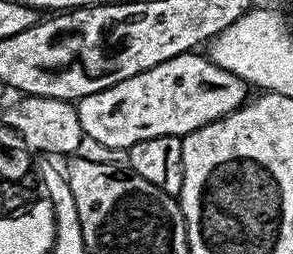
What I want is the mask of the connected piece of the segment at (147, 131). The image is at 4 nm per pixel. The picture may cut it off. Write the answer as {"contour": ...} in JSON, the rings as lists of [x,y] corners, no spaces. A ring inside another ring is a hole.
{"contour":[[[190,53],[171,57],[171,61],[163,61],[155,65],[155,69],[147,69],[135,77],[127,77],[127,81],[119,81],[119,85],[111,89],[91,93],[87,97],[76,100],[75,106],[82,132],[88,138],[100,141],[102,145],[108,147],[128,149],[131,145],[135,145],[135,141],[143,141],[147,137],[187,136],[203,125],[238,111],[246,102],[245,90],[247,90],[247,84],[240,76],[215,65],[212,59],[204,54]]]}

